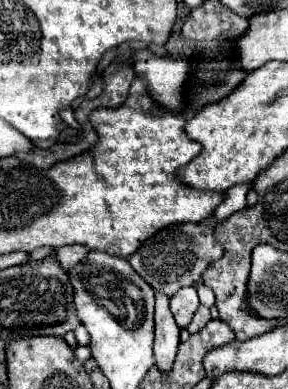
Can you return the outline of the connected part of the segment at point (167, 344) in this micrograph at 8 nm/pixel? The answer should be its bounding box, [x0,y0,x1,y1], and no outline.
[155,292,179,372]

